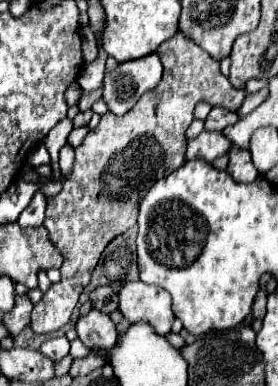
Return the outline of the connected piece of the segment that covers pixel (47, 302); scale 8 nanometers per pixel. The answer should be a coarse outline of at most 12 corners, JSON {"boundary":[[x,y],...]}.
{"boundary":[[181,32],[157,88],[101,116],[43,226],[65,260],[33,308],[69,322],[103,248],[183,166],[195,104],[245,92]]}

